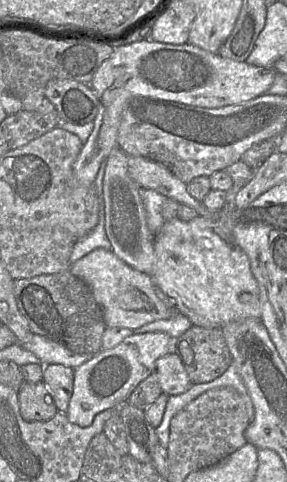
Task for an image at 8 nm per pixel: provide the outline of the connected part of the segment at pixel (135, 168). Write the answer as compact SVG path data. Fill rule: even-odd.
M129 156L128 173L141 189L155 190L168 199L189 206L198 216L214 218L217 213L209 211L201 201L193 198L187 191L187 184L158 162L141 156Z

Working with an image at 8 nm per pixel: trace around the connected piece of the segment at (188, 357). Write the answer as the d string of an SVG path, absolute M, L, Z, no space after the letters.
M192 325L174 340L174 351L192 384L207 383L221 377L232 363L220 328Z

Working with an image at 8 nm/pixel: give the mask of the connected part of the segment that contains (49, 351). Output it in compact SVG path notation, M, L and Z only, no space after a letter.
M35 334L32 335L28 342L21 345L36 355L43 366L60 364L76 369L92 358L91 355L75 353L60 344Z

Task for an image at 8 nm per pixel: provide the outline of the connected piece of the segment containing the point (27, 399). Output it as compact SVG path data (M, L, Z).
M24 380L18 393L20 413L26 421L48 421L58 411L44 381L30 383Z

